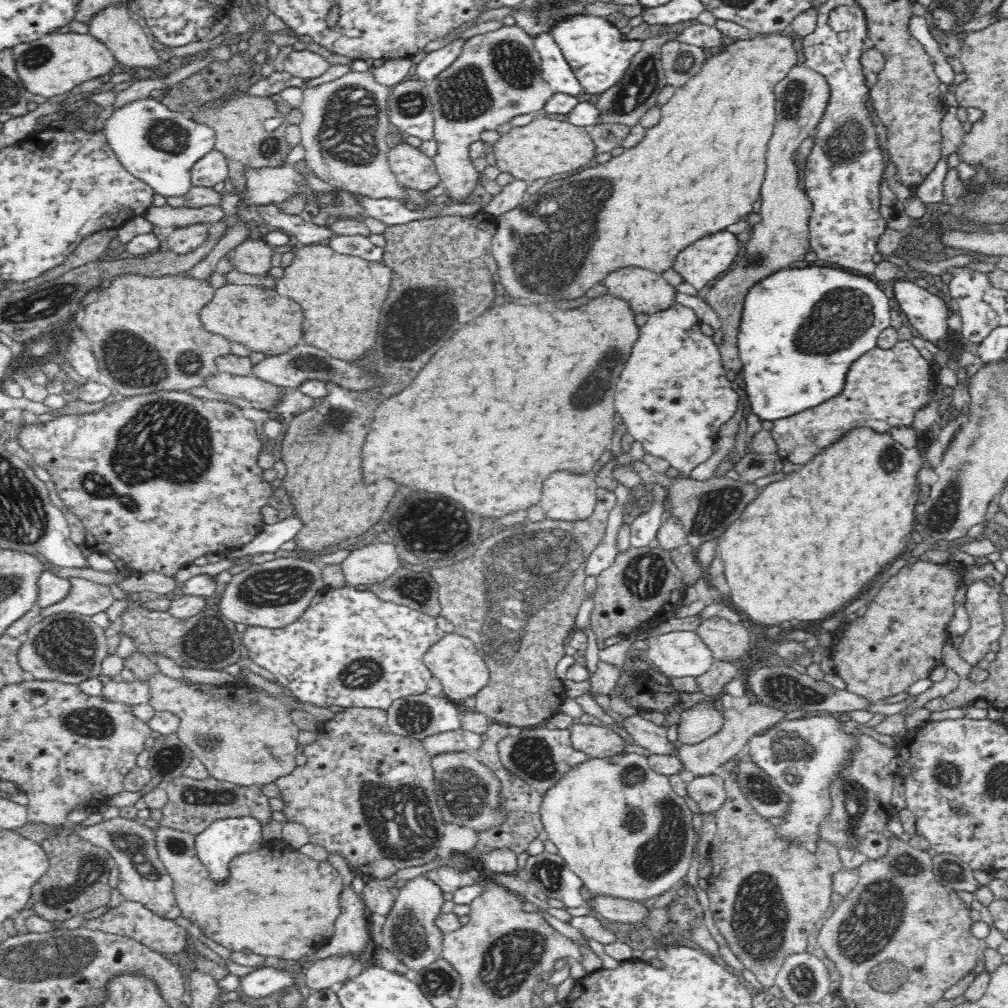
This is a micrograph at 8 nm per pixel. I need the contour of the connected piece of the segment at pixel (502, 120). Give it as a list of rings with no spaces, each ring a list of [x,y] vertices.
[[[505,26],[494,32],[474,36],[462,43],[456,60],[445,68],[434,80],[425,81],[434,116],[433,140],[438,142],[438,152],[433,157],[435,169],[440,177],[440,185],[446,190],[448,198],[467,202],[473,199],[472,192],[478,188],[480,173],[470,158],[470,144],[480,140],[482,132],[496,130],[498,126],[510,122],[520,114],[542,111],[555,90],[542,78],[541,58],[534,46],[535,38],[522,28]]]

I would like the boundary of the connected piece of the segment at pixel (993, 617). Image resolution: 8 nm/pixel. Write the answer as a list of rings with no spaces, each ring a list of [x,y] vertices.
[[[981,580],[972,582],[967,587],[966,600],[963,602],[963,605],[968,613],[969,628],[963,633],[961,642],[956,646],[956,651],[970,667],[980,664],[986,658],[986,654],[990,652],[992,642],[996,642],[1004,632],[1005,620],[998,589],[988,586]]]

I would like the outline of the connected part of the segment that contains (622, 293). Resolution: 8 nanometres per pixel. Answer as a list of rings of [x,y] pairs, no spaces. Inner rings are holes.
[[[620,268],[603,283],[608,292],[625,300],[634,314],[656,314],[676,304],[676,287],[646,268]]]

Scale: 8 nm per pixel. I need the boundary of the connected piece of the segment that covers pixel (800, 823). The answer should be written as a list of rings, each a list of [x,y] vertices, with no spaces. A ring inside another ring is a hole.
[[[822,711],[822,716],[790,716],[790,720],[782,720],[764,734],[750,738],[751,758],[789,796],[789,805],[779,816],[780,822],[771,828],[779,840],[810,852],[817,849],[821,842],[820,824],[832,812],[830,786],[848,764],[854,764],[862,750],[860,739],[858,732],[850,732],[850,719],[846,715],[826,716],[826,711]]]

